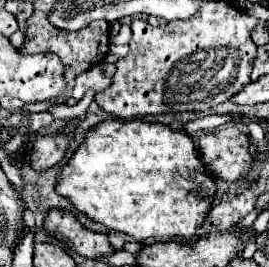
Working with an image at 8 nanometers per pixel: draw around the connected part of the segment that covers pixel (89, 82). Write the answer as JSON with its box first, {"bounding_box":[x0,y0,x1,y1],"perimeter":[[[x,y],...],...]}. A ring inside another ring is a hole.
{"bounding_box":[72,64,111,101],"perimeter":[[[95,64],[91,70],[87,70],[87,72],[83,72],[83,74],[77,76],[75,86],[72,90],[72,97],[76,101],[79,101],[89,88],[93,88],[95,92],[99,92],[99,90],[107,88],[109,82],[111,80],[107,76],[103,76],[103,66],[101,64]]]}

